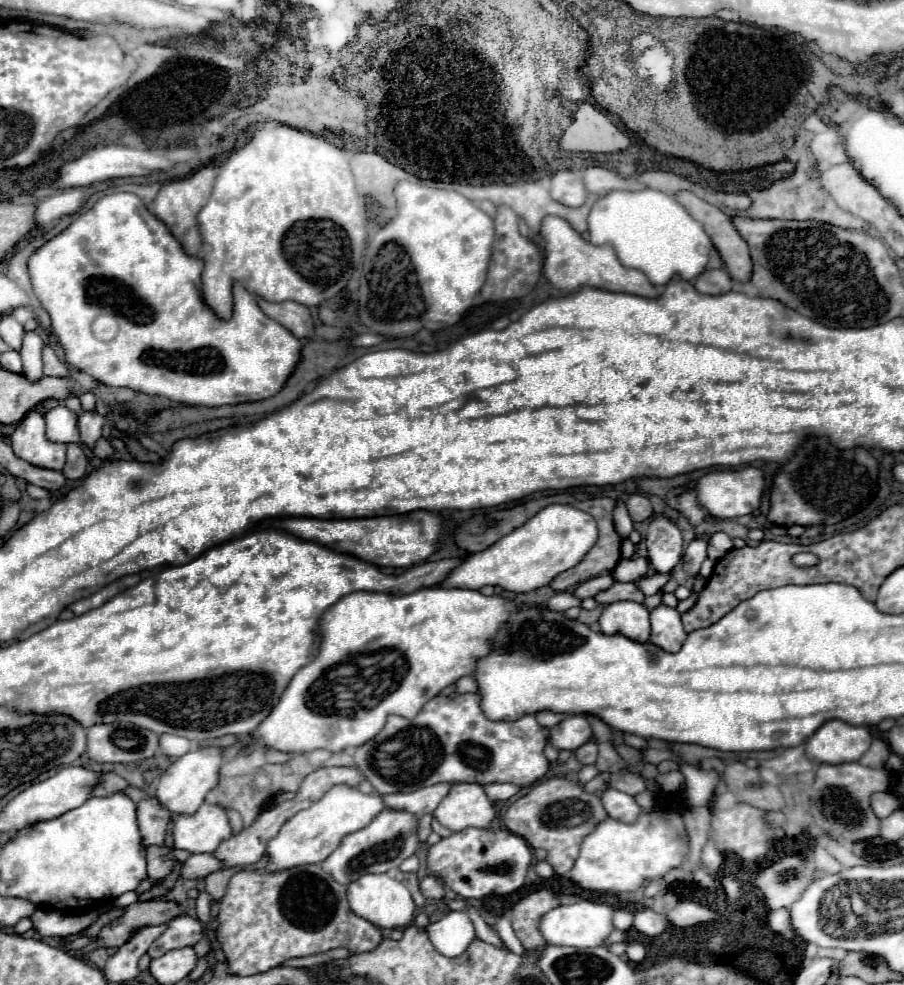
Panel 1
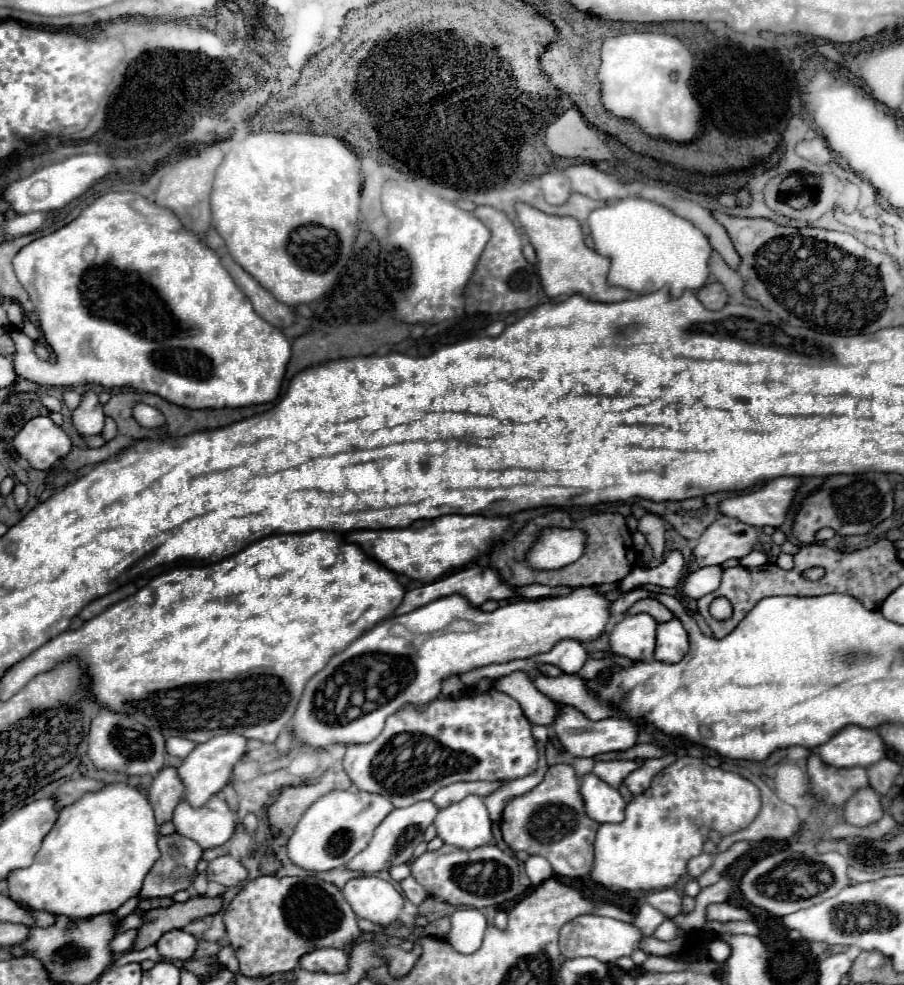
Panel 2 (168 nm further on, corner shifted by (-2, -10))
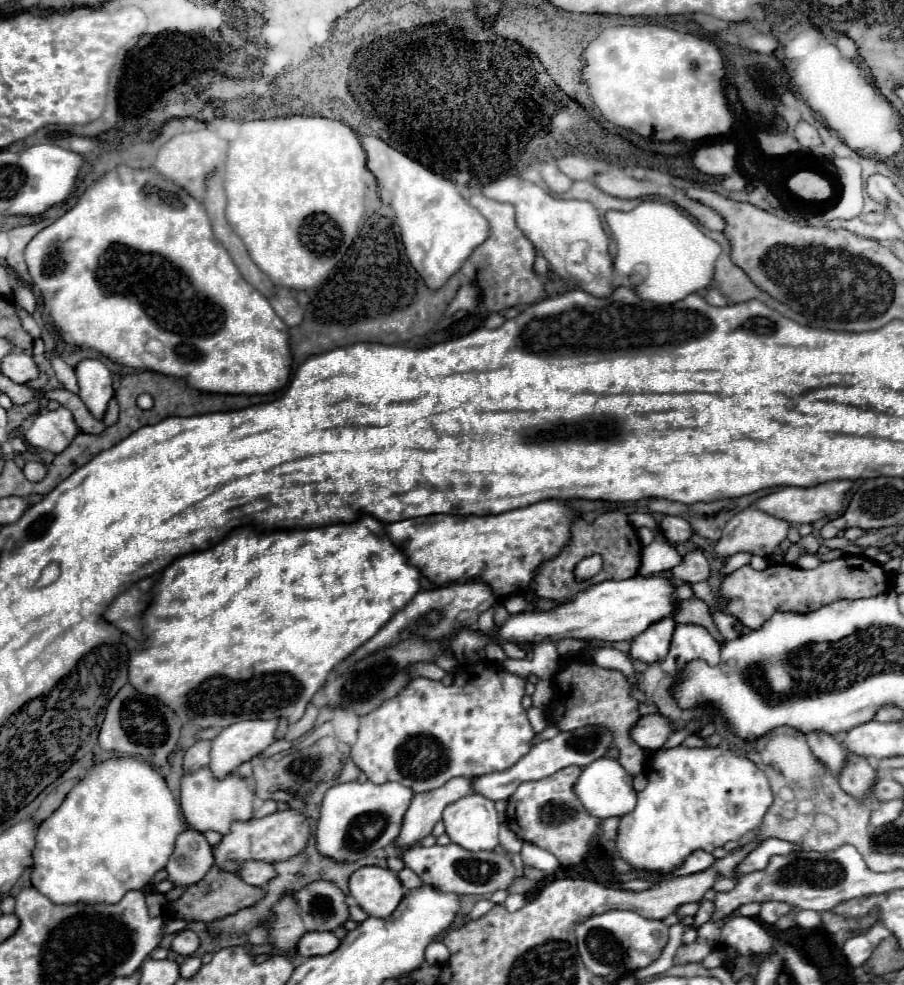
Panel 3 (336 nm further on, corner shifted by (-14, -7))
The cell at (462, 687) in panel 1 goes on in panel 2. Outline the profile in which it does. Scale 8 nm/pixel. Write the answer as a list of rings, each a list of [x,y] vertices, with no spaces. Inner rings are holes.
[[[523,671],[497,679],[493,689],[511,695],[521,705],[525,717],[533,725],[551,727],[551,721],[555,721],[555,713],[559,713],[559,705],[537,691],[537,687],[529,681],[529,675]]]

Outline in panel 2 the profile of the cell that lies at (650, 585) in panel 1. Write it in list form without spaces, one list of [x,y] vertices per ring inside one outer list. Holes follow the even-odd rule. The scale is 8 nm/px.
[[[719,565],[713,567],[701,567],[695,573],[689,573],[683,579],[683,593],[691,599],[699,599],[707,593],[713,593],[721,583],[723,569]]]

